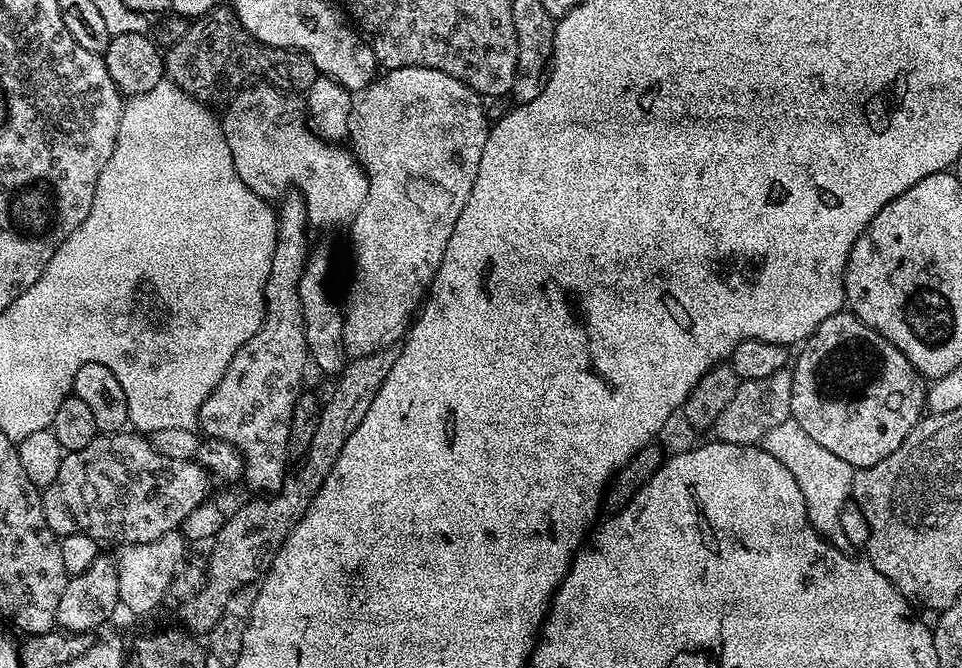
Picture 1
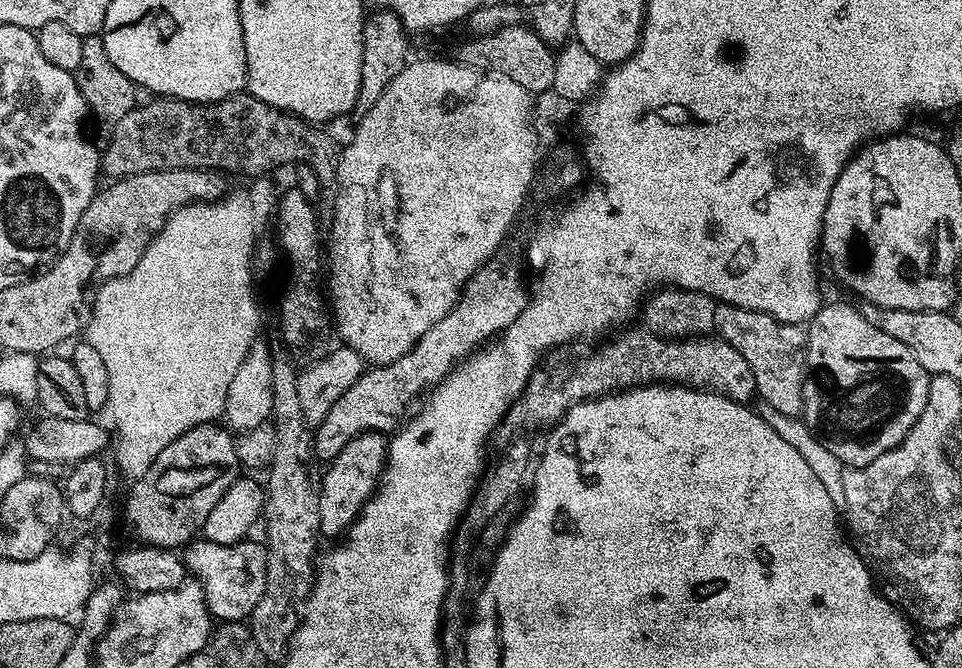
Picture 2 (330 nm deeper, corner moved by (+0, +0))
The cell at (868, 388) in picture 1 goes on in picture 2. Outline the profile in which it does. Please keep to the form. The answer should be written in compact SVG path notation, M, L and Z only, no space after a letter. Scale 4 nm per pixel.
M825 303L807 321L806 335L806 368L810 378L804 382L802 419L814 438L818 438L841 464L850 468L866 466L874 462L874 458L899 446L908 437L914 422L918 422L922 410L926 410L930 373L918 366L918 358L914 358L898 338L890 338L890 334L882 334L878 326L866 322L859 307L851 308L848 304Z

